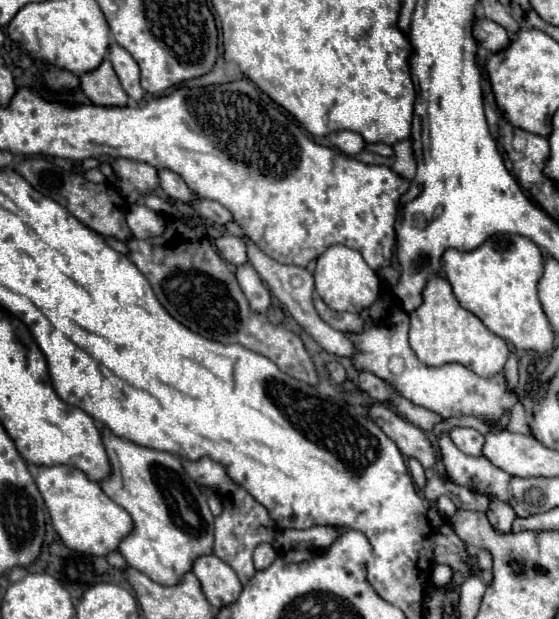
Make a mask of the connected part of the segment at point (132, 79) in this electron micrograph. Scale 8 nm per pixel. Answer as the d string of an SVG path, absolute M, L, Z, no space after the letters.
M116 42L110 44L108 48L108 56L110 56L110 62L114 66L114 72L122 84L122 88L126 90L126 94L130 98L134 98L136 102L142 102L144 98L144 90L140 88L140 68L138 64L132 60L130 52L124 50L122 46L118 46Z

